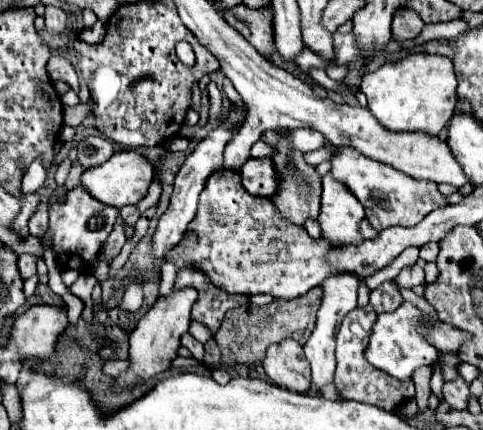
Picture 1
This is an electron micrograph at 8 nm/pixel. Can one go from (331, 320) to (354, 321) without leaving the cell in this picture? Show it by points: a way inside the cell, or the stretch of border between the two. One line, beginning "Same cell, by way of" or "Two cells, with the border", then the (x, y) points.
Two cells, with the border (335, 384), (336, 356), (334, 351), (336, 348), (336, 337), (343, 318), (357, 307)

